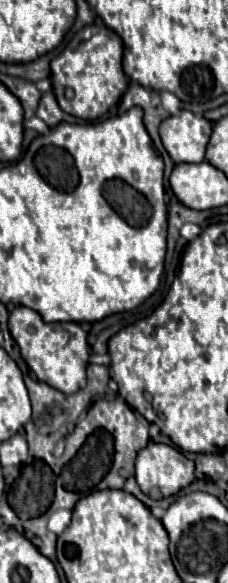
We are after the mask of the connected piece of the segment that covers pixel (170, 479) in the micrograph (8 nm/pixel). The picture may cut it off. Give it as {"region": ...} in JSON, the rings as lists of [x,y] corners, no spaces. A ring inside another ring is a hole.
{"region":[[[167,444],[145,446],[135,460],[135,478],[149,498],[161,500],[193,482],[195,464]]]}

